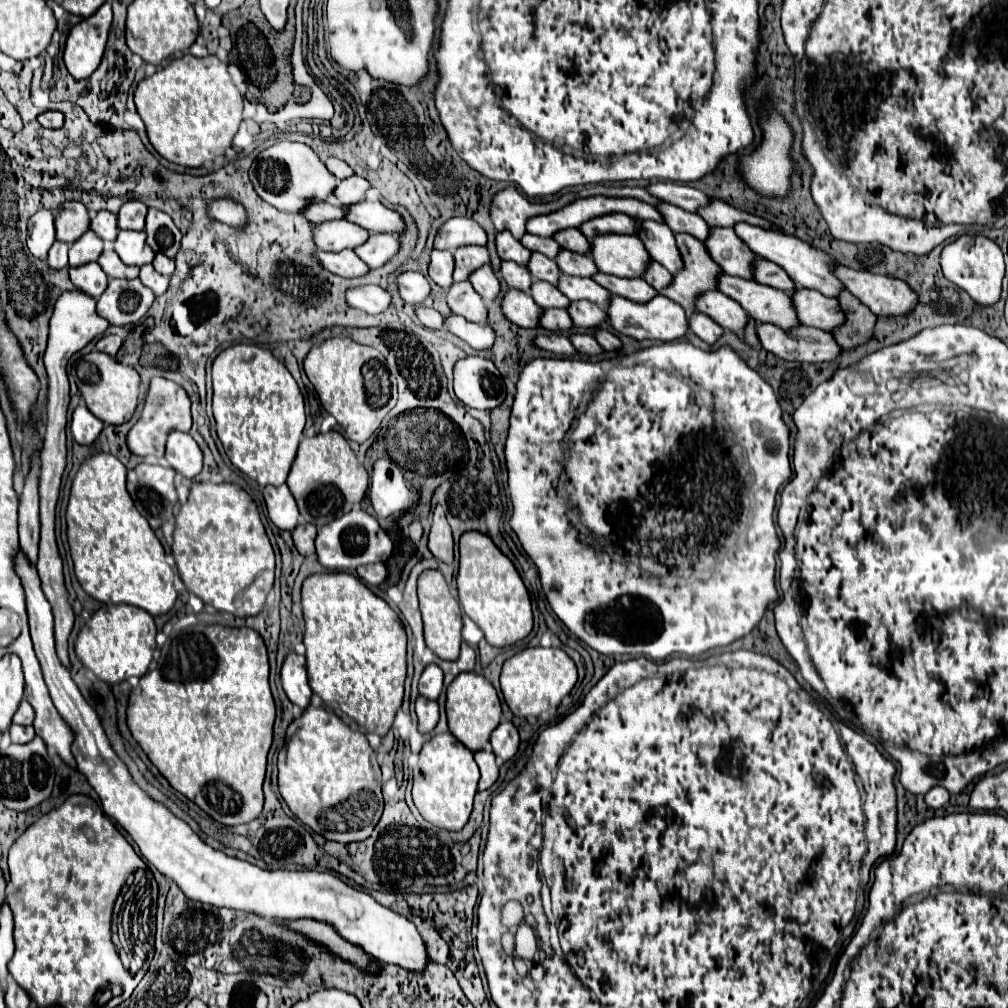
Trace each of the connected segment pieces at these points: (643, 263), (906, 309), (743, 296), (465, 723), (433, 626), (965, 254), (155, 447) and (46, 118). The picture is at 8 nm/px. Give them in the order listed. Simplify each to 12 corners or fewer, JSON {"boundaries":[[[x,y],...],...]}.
{"boundaries":[[[631,234],[591,240],[599,272],[641,278],[651,256]],[[839,266],[875,316],[907,316],[917,292],[899,278]],[[727,274],[719,290],[761,324],[799,326],[783,290]],[[459,674],[447,688],[449,730],[483,750],[501,720],[491,682]],[[441,570],[419,576],[425,642],[457,660],[461,608]],[[981,234],[943,248],[943,276],[977,304],[1001,298],[1001,248]],[[153,378],[127,436],[137,456],[161,458],[173,430],[189,432],[191,402],[179,384]],[[43,112],[39,124],[43,128],[61,128],[61,112]]]}

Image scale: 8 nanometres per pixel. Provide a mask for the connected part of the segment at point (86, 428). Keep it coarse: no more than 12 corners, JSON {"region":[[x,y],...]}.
{"region":[[83,402],[75,408],[71,432],[77,444],[93,444],[105,424]]}

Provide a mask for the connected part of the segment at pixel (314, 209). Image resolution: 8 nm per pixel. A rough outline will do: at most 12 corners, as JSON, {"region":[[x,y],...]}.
{"region":[[325,200],[305,208],[311,222],[343,220],[347,206]]}

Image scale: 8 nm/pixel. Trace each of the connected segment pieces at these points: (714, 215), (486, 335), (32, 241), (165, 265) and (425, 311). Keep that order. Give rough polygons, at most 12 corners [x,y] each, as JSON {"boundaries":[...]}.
{"boundaries":[[[723,200],[699,208],[699,216],[713,228],[749,222],[767,230],[767,220],[747,214]],[[449,316],[445,330],[475,350],[489,350],[495,332],[489,324]],[[39,210],[29,220],[27,248],[47,260],[55,242],[53,210]],[[159,252],[153,266],[159,274],[171,276],[175,260]],[[417,308],[423,326],[441,330],[445,318],[433,308]]]}

